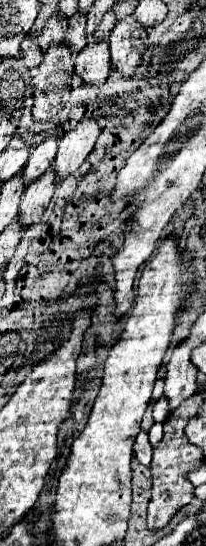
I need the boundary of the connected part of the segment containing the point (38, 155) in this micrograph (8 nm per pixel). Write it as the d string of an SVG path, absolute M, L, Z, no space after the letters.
M51 136L47 138L45 142L41 142L29 156L25 168L23 168L23 182L25 184L31 184L35 180L39 180L47 170L49 166L53 164L55 160L55 152L57 152L57 138Z

